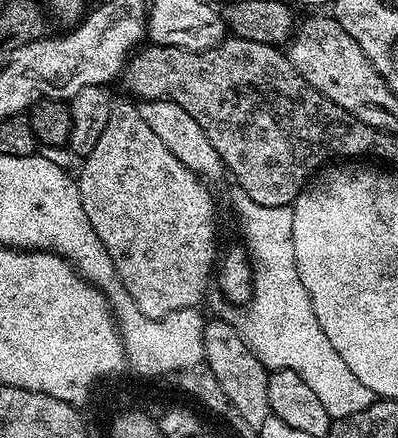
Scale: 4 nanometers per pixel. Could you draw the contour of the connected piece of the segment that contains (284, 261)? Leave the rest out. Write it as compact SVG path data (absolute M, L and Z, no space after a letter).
M238 190L234 196L234 212L242 231L241 247L253 269L253 288L245 307L229 313L230 323L267 370L296 370L296 374L308 382L316 398L324 402L324 410L328 410L331 418L360 414L360 410L374 404L376 397L352 370L348 370L348 362L336 354L332 342L328 342L328 334L324 334L320 322L316 322L308 290L304 290L304 282L300 282L296 270L292 246L293 207L260 206Z

